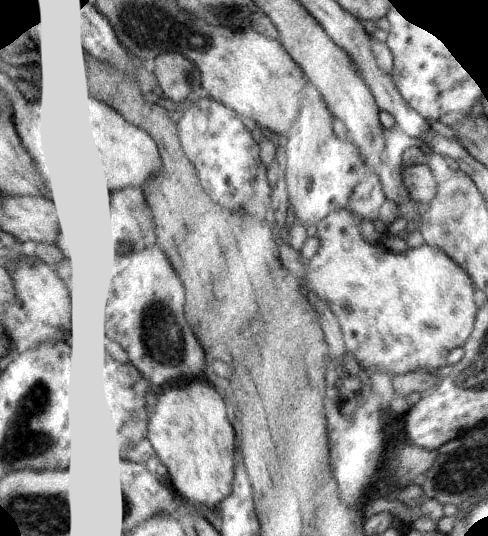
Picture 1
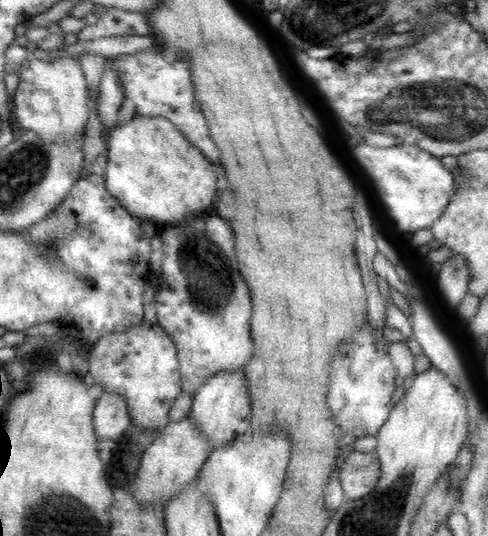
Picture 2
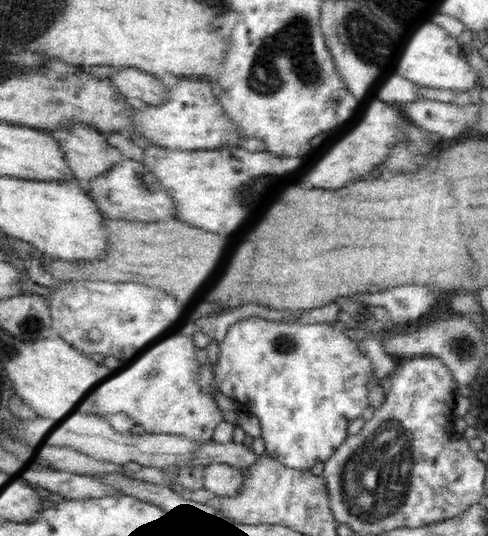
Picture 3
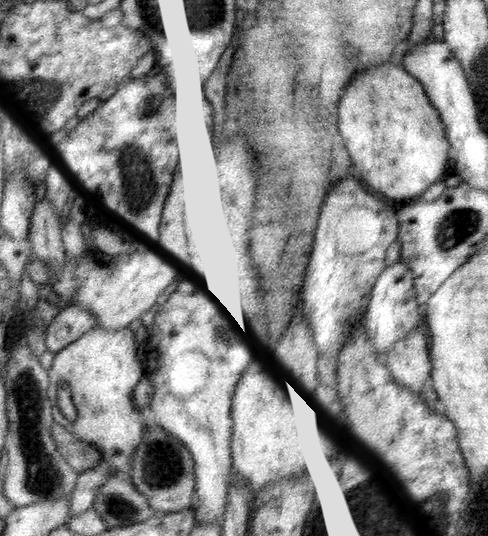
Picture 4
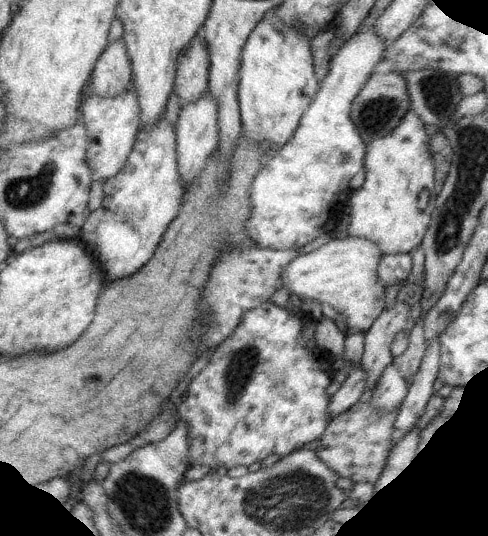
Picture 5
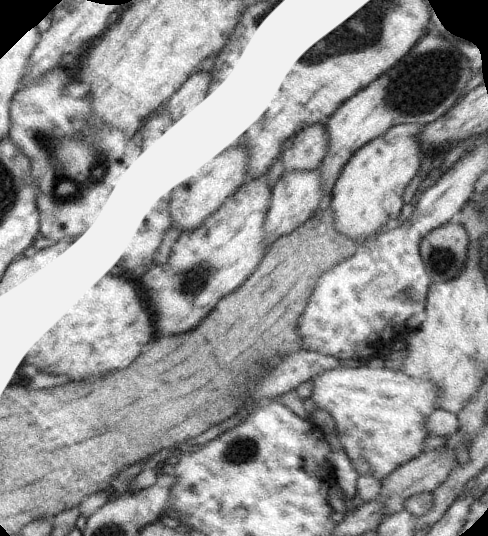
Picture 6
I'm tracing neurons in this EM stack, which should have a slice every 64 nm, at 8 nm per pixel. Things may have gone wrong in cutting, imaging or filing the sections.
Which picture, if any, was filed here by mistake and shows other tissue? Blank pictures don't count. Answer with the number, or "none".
none

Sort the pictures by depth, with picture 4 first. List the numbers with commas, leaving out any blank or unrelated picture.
4, 5, 6, 3, 1, 2

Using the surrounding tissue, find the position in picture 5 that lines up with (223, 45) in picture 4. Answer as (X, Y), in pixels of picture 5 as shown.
(138, 451)

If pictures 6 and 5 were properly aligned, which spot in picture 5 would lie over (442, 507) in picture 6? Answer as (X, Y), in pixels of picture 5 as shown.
(420, 341)

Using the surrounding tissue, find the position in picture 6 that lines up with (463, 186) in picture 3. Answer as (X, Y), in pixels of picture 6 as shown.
(20, 426)

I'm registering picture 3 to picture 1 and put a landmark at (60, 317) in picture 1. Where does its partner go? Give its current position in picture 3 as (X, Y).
(198, 133)

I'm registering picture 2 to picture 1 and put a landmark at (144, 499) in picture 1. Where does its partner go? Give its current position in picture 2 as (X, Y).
(64, 144)

